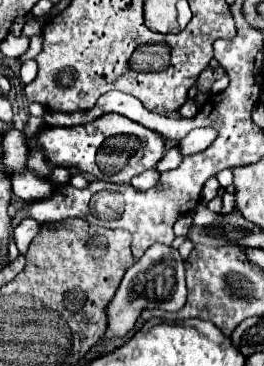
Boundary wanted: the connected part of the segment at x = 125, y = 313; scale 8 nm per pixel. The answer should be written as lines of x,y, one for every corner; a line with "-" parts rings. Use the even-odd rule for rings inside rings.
167,245
149,247
149,251
127,269
115,297
107,305
107,333
103,341
115,341
125,337
137,323
137,317
143,309
165,309
165,311
179,311
185,305
187,289
185,289
185,269
183,259
177,249

